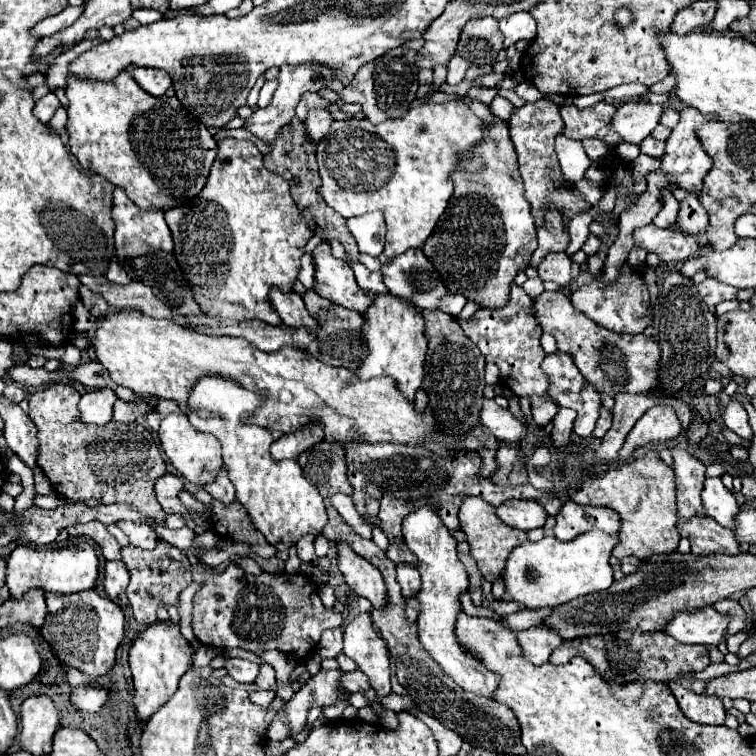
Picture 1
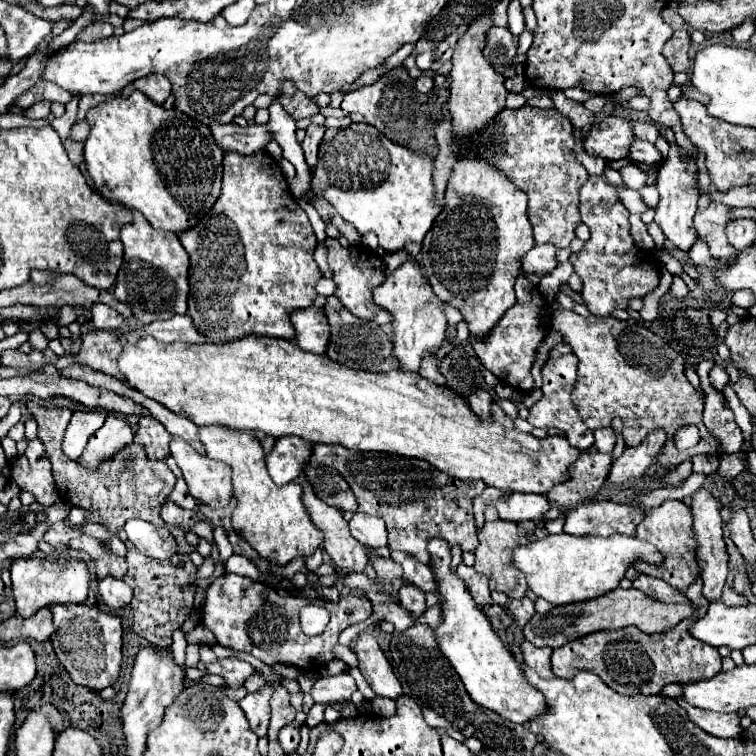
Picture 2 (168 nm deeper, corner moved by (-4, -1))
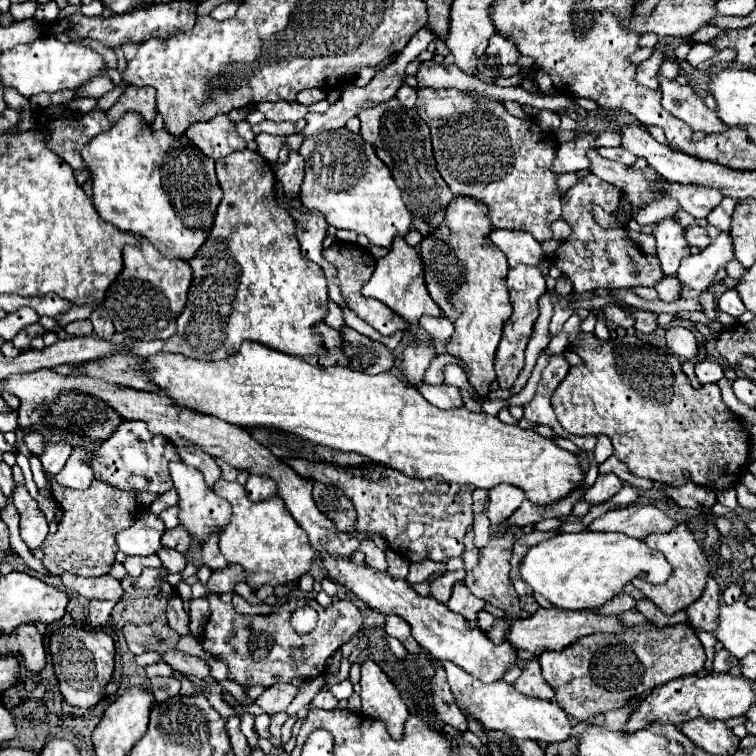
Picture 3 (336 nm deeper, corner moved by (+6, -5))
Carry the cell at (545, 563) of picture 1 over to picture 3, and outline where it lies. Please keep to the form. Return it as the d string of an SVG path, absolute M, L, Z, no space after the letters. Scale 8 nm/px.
M578 532L556 534L526 554L520 566L522 578L534 592L546 596L556 608L564 610L592 610L610 602L616 594L624 592L624 586L634 578L646 574L650 584L664 584L672 566L662 552L646 546L644 540L630 538L618 532Z

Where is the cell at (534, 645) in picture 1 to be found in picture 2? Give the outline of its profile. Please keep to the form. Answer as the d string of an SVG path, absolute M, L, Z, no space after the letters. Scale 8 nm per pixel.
M522 642L520 646L522 650L522 656L524 656L524 662L526 666L530 666L532 670L536 670L542 678L552 678L554 672L552 672L552 666L550 666L550 654L552 654L552 648L538 648L530 642Z

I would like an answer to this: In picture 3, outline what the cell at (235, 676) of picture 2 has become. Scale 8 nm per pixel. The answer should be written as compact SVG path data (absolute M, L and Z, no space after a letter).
M144 568L140 576L126 576L122 580L122 588L124 588L124 596L122 600L114 606L112 610L112 620L114 626L124 634L128 648L132 654L144 654L144 652L158 652L162 656L162 660L176 672L186 674L186 676L198 676L198 678L208 678L210 670L204 664L204 660L188 656L180 650L176 650L176 642L180 640L180 634L174 632L168 626L166 620L166 602L176 594L176 590L164 580L166 576L166 568Z

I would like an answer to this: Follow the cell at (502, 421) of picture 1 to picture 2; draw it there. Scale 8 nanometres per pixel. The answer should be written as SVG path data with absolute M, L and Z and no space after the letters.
M486 390L474 392L472 400L468 400L470 408L480 416L480 420L490 420L492 418L492 396Z

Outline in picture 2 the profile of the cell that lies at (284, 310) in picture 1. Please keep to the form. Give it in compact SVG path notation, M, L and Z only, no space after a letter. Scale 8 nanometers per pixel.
M310 306L290 312L290 318L296 330L296 344L306 352L324 354L324 348L328 346L328 320L324 320L324 312Z

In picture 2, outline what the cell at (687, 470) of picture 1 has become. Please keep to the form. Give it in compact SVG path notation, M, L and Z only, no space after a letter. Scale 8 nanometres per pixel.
M698 488L694 494L692 494L692 504L690 504L690 510L692 510L692 518L694 518L694 524L692 524L692 530L694 530L694 536L696 536L696 542L698 542L698 550L696 550L696 560L698 560L698 566L702 570L702 580L704 580L704 588L702 588L702 596L706 600L720 600L722 596L722 588L724 588L724 582L728 578L728 552L726 552L726 544L724 544L724 532L722 532L722 502L712 494L708 492L706 488Z

